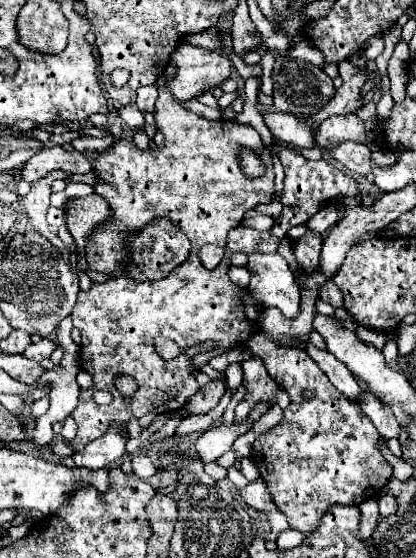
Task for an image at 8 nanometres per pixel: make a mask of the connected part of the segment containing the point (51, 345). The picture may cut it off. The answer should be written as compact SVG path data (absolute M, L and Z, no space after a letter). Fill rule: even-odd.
M42 338L40 342L36 342L36 344L30 344L28 348L26 348L26 352L24 352L24 356L28 356L28 358L32 358L32 360L38 360L38 362L42 362L42 360L46 360L46 358L50 358L50 354L56 350L56 342L54 340L50 340L50 338Z

